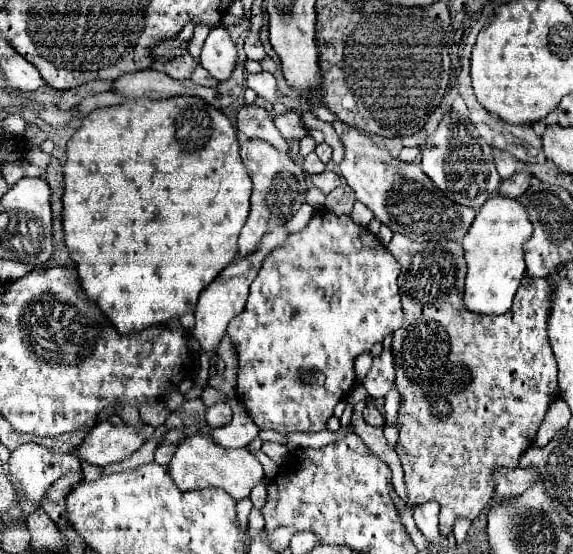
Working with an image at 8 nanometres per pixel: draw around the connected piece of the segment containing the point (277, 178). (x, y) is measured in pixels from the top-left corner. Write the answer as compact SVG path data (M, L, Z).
M248 139L240 147L242 163L252 179L252 197L250 197L250 215L246 225L242 227L240 239L238 239L238 255L252 255L266 233L270 233L276 227L284 227L286 221L300 209L306 197L306 177L298 163L294 163L286 153L274 149L266 141L260 139Z

